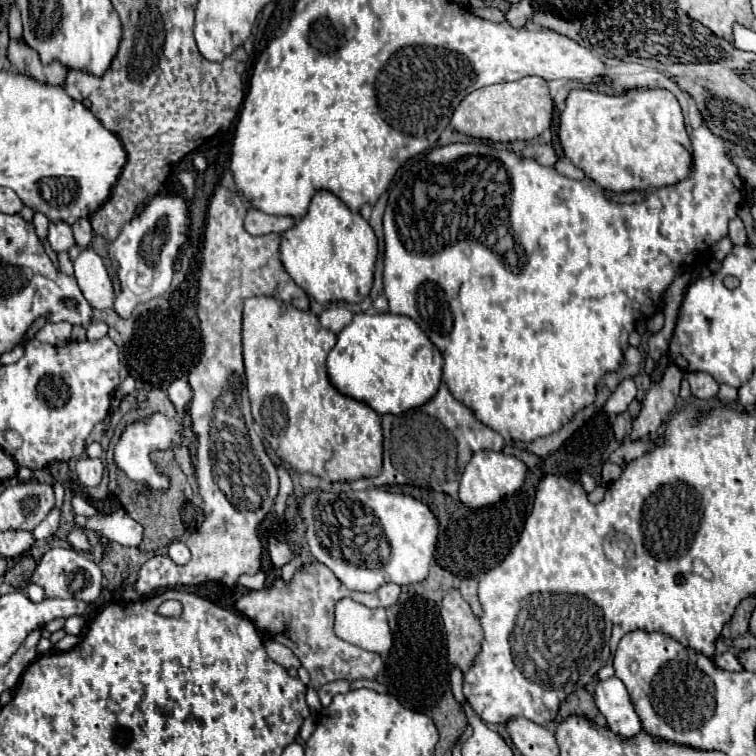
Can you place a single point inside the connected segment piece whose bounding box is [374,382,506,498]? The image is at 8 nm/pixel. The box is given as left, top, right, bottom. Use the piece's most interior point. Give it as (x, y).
(428, 447)

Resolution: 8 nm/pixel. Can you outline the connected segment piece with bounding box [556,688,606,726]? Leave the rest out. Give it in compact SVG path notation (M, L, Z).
M578 688L574 694L570 694L570 696L562 702L562 706L560 706L560 710L558 710L556 722L560 722L562 718L568 718L570 714L582 714L582 716L586 716L586 718L598 722L600 726L606 724L604 716L600 714L600 710L598 710L596 704L594 704L592 694L586 692L584 688Z

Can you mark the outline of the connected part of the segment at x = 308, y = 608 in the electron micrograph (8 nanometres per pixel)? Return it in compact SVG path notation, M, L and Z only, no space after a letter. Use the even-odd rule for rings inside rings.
M303 565L300 568L300 576L292 578L292 584L284 584L282 580L276 580L272 588L264 590L252 590L250 594L244 594L236 600L236 610L242 612L246 618L250 618L258 628L268 630L276 642L282 642L288 646L302 662L302 666L310 672L310 682L314 688L324 686L328 682L336 680L358 680L358 678L376 678L376 674L382 668L382 658L374 652L362 650L354 644L348 644L340 640L334 634L334 606L342 598L352 598L366 606L380 606L388 608L398 600L400 586L384 584L376 592L364 594L364 592L352 592L348 590L332 572L326 570L326 566Z

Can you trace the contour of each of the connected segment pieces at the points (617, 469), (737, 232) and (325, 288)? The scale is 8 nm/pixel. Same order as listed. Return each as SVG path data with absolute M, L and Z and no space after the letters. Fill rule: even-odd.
M604 462L602 466L601 477L604 478L604 482L614 482L621 473L622 468L617 464Z
M736 216L730 220L730 240L732 244L746 244L746 232L742 220Z
M318 190L308 206L304 218L300 218L290 230L282 234L280 242L280 260L290 278L316 302L362 302L372 288L374 262L378 256L378 242L370 228L370 224L360 216L346 208L342 200L338 200L328 190Z

